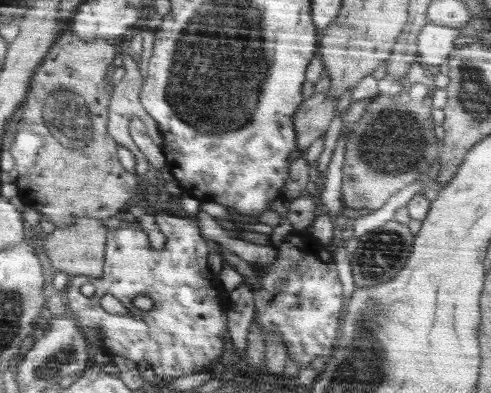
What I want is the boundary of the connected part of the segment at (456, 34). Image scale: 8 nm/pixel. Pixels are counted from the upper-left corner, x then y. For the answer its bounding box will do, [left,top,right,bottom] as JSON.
[418,22,460,67]

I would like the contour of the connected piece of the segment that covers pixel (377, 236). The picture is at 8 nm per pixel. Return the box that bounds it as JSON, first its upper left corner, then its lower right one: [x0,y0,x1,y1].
[350,219,412,286]

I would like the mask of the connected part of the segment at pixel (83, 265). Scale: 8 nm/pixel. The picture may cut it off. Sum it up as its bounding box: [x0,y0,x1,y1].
[39,217,108,278]

